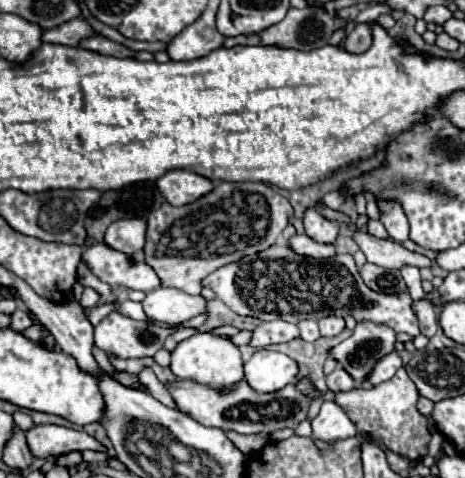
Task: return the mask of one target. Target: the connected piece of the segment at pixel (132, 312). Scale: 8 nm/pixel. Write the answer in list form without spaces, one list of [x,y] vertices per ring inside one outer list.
[[[124,300],[124,302],[118,306],[118,310],[116,310],[116,312],[124,314],[124,316],[128,316],[128,318],[132,318],[132,320],[148,320],[148,318],[146,318],[146,314],[142,312],[142,304],[140,304],[140,302]]]

